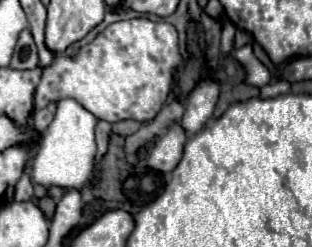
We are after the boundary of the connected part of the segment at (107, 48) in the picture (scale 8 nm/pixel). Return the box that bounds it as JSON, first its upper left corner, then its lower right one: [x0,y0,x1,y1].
[34,18,182,124]

